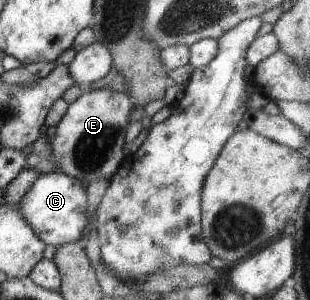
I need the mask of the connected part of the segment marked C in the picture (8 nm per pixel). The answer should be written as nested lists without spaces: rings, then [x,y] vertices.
[[[61,172],[41,173],[18,203],[24,221],[32,228],[32,231],[35,231],[36,237],[39,237],[45,244],[59,247],[62,244],[72,243],[81,239],[81,230],[87,224],[85,194],[85,186],[68,174]]]

